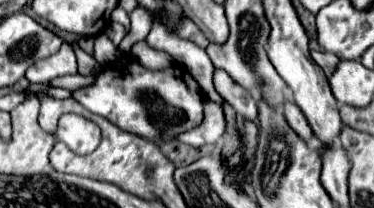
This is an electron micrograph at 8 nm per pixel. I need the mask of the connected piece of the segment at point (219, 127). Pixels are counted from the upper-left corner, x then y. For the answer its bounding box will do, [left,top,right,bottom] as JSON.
[176,99,224,147]

